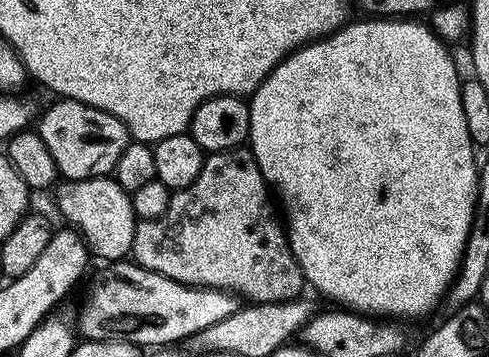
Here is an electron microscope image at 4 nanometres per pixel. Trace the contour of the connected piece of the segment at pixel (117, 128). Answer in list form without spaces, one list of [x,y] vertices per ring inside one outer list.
[[[66,99],[54,101],[42,117],[40,114],[36,118],[35,132],[43,139],[47,151],[51,151],[58,174],[65,181],[110,176],[116,170],[119,155],[129,146],[129,128],[115,115],[94,105]]]

